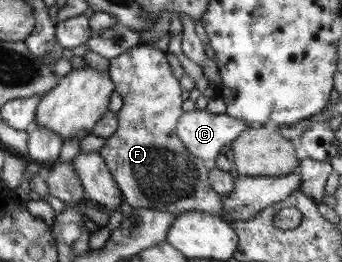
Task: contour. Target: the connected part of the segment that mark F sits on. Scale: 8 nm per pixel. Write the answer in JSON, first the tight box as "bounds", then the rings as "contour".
{"bounds":[98,44,224,215],"contour":[[[147,44],[128,48],[119,56],[109,59],[107,72],[112,79],[113,90],[122,98],[123,106],[116,113],[115,132],[105,139],[98,152],[104,157],[104,163],[112,173],[113,180],[119,186],[125,202],[132,208],[141,207],[175,214],[182,211],[205,212],[213,215],[221,213],[224,201],[208,180],[212,164],[191,155],[177,135],[176,124],[181,116],[179,84],[173,78],[161,51]]]}

